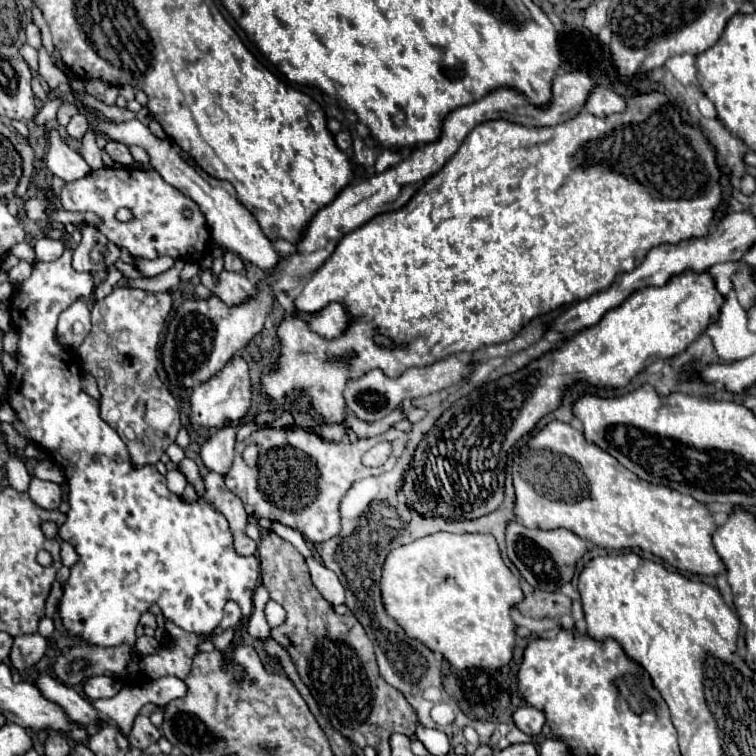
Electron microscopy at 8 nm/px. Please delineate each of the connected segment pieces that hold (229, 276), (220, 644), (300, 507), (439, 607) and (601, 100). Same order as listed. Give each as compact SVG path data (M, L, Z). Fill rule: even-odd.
M211 270L201 274L201 284L207 286L215 296L219 296L225 304L245 304L245 300L253 298L253 292L257 292L255 284L251 284L245 276L237 272L221 272L219 276L213 276Z
M228 628L223 634L216 636L213 639L213 644L216 650L221 652L225 651L228 648L229 642L232 641L234 637L235 628Z
M297 426L283 428L279 432L273 428L261 428L261 430L253 432L245 442L237 442L233 466L225 474L225 486L235 496L241 498L241 502L243 502L243 506L251 518L255 518L255 520L267 518L271 522L285 524L289 528L299 530L305 536L305 540L309 540L311 544L321 544L321 542L339 534L339 508L337 506L339 506L341 496L351 488L353 482L371 474L371 470L361 464L363 452L367 452L371 446L375 446L377 442L387 440L387 438L393 442L393 454L391 454L389 462L385 464L385 468L391 468L397 462L397 458L401 456L401 452L405 450L407 440L409 440L407 432L399 432L395 428L389 428L385 434L379 434L373 438L359 438L357 442L343 442L343 440L329 442L329 440L321 438L319 434L309 432L305 428L297 428ZM247 444L259 444L259 464L255 464L255 466L247 466L245 460L241 458L243 448Z
M435 532L393 548L383 564L381 600L389 616L401 624L409 638L421 640L433 652L441 652L443 658L459 670L473 666L501 668L507 666L513 656L515 622L509 610L523 600L523 592L517 578L505 566L495 538L489 534Z
M595 84L585 106L583 106L583 110L591 112L595 116L609 116L615 112L623 112L625 100L619 94L615 94L611 88L607 88L603 84Z

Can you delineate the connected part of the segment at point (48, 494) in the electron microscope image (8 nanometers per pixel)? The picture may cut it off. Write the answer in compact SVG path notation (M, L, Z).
M33 478L31 486L29 486L29 496L37 506L41 506L45 510L55 510L61 504L61 486L53 484L49 480Z

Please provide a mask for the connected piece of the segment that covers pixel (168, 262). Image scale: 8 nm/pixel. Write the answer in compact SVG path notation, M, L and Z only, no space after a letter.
M163 256L163 258L157 258L157 260L143 260L143 258L137 258L135 260L135 268L145 276L145 278L151 278L151 276L157 276L169 268L175 266L175 260Z

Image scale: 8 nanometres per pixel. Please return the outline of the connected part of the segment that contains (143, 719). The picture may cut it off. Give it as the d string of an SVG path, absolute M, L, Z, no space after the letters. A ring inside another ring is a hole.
M137 716L129 734L129 744L133 748L145 750L149 744L155 744L161 738L161 732L151 724L147 716Z

